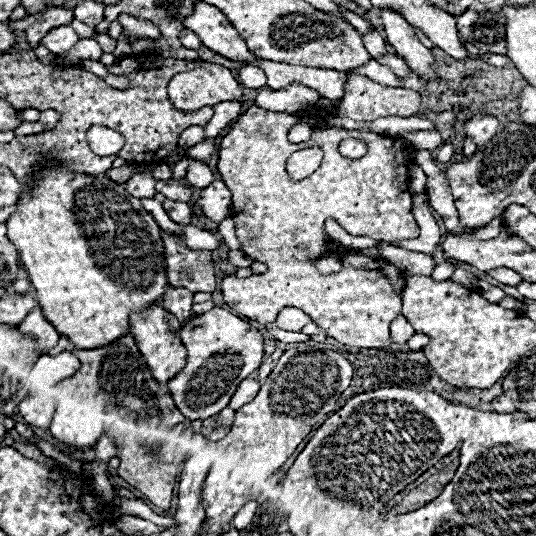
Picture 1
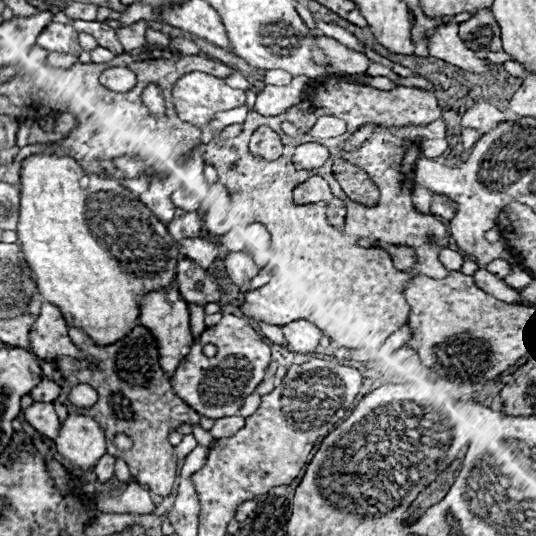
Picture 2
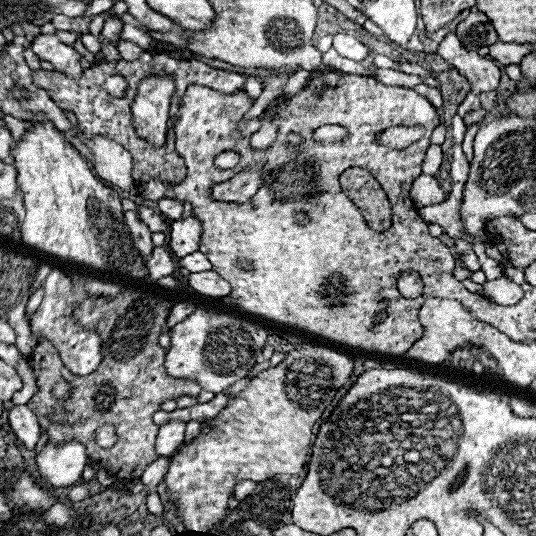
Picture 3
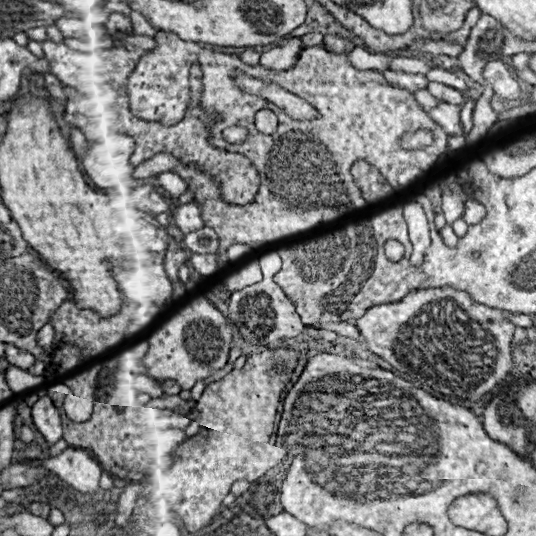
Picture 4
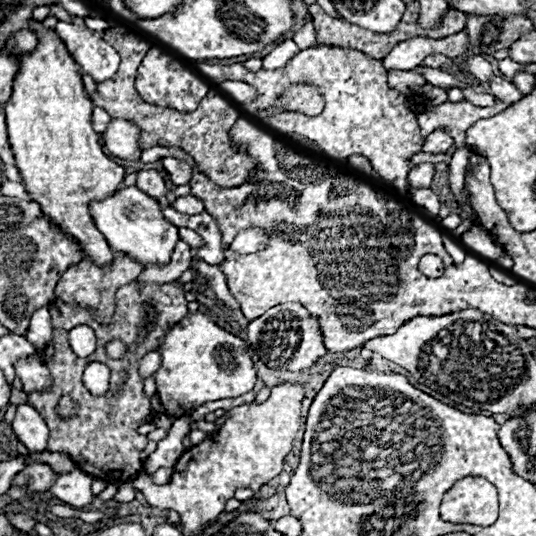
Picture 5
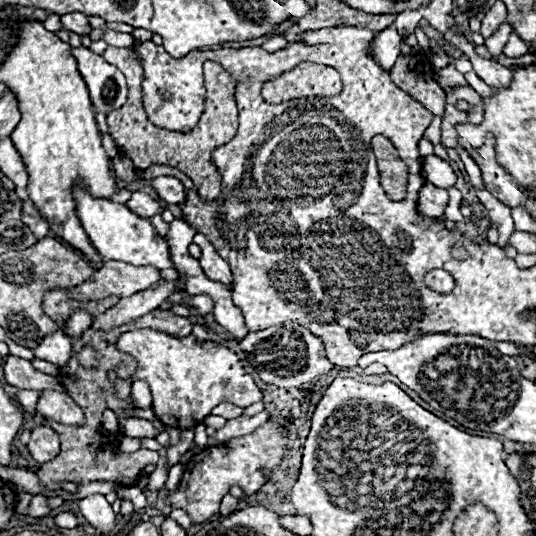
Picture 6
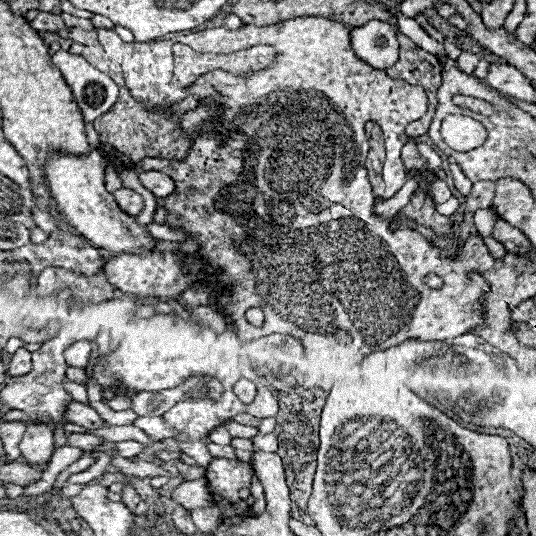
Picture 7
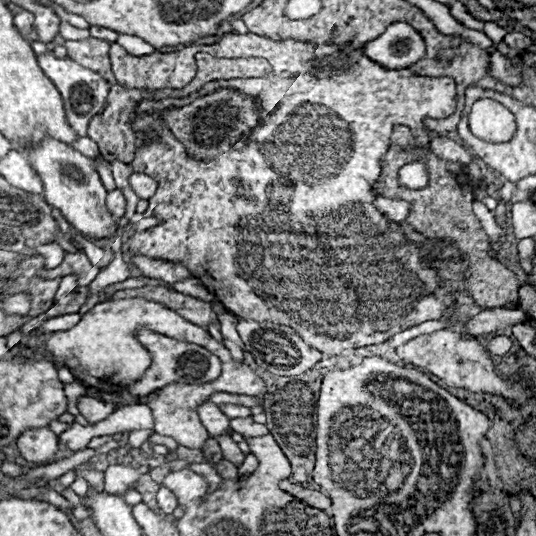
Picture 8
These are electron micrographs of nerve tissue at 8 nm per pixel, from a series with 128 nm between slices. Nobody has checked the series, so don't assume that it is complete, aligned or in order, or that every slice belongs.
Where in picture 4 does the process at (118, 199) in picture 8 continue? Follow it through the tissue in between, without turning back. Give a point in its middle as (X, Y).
(145, 198)

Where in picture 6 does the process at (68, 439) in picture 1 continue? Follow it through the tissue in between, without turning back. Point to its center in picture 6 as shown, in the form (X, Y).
(98, 510)

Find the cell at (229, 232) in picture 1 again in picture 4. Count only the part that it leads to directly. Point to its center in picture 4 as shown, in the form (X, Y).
(205, 241)

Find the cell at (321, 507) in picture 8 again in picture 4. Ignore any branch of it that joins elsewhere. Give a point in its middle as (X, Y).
(287, 528)

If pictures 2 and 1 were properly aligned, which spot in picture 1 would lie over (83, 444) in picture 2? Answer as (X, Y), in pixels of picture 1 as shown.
(76, 445)

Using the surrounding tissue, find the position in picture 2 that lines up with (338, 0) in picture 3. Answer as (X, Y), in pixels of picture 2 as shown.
(323, 0)

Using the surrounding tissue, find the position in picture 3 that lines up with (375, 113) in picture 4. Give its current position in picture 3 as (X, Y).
(376, 113)

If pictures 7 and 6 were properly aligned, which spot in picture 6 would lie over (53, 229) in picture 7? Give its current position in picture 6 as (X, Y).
(58, 234)

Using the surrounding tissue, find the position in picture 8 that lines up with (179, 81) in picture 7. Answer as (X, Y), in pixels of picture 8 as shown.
(195, 92)

